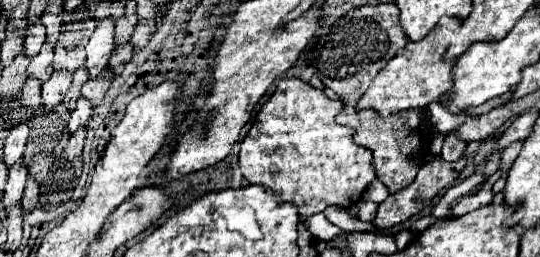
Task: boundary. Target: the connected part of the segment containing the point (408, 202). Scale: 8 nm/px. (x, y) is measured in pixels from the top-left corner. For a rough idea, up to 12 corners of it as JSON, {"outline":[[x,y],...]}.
{"outline":[[466,157],[430,159],[414,183],[378,205],[386,231],[420,213],[458,179]]}

